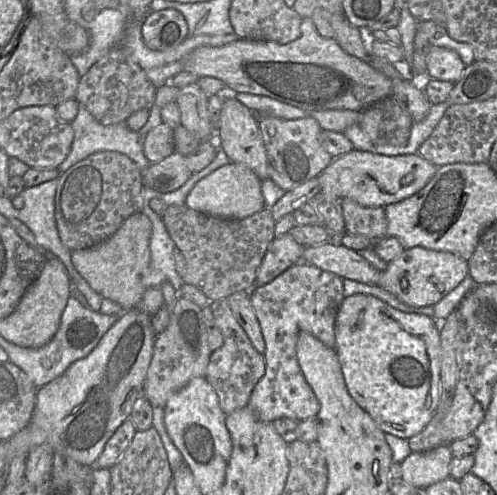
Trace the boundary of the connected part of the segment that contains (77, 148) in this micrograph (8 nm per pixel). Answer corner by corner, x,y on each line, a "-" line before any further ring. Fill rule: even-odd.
79,104
78,113
75,119
70,123
74,130
72,146
66,159
57,168
58,171
60,173
64,173
71,166
87,158
93,153
101,151
115,151
129,157
141,170
142,178
142,172
144,172
150,165
150,162
144,155
144,142
147,133
152,128
162,123
160,109
161,108
159,107
151,106
149,109
149,117
145,125
138,131
132,131
128,128
125,122
112,125
102,125
87,111
83,105

